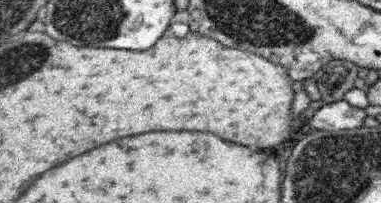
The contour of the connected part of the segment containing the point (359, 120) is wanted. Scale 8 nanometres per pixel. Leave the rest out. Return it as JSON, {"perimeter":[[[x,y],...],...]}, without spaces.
{"perimeter":[[[346,98],[333,103],[325,103],[306,123],[312,130],[344,132],[363,127],[365,109],[351,106]]]}

